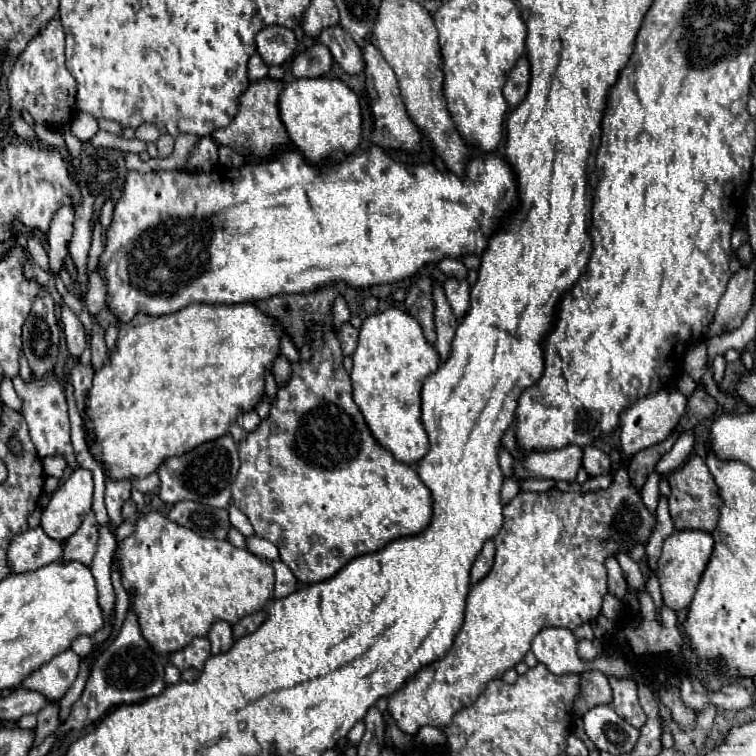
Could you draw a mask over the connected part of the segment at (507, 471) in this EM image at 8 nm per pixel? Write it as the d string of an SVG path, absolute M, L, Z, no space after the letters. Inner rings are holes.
M500 449L500 467L502 467L506 479L510 479L514 473L514 459L506 449Z

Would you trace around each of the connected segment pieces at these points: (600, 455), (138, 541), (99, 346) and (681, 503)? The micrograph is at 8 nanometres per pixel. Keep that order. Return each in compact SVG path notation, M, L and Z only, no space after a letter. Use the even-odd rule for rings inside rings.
M588 445L588 447L584 449L582 465L584 465L584 469L588 471L588 475L592 475L592 477L596 477L596 475L606 475L606 473L610 473L610 469L612 469L610 457L608 457L602 449L598 449L598 447L594 447L594 445Z
M158 511L142 515L136 531L118 545L122 585L136 589L134 611L138 613L142 635L156 653L172 653L194 637L206 637L214 621L234 625L244 615L266 607L274 597L274 569L266 559L258 559L248 549L238 549L230 541L196 535Z
M94 323L90 347L92 347L92 367L94 367L94 371L98 371L108 363L108 349L104 343L104 331L100 329L98 323Z
M692 455L678 471L674 471L670 477L670 515L674 521L674 527L678 531L684 529L700 529L700 531L714 531L718 517L720 517L720 507L722 507L722 499L718 493L718 485L714 483L706 463L702 457Z

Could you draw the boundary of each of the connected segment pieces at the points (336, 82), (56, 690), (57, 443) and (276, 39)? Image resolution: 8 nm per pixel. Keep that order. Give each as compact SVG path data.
M336 77L292 79L280 95L280 117L294 147L312 163L320 163L332 151L352 153L362 137L362 111L356 93Z
M68 649L58 653L50 663L42 665L36 673L32 673L22 687L26 689L34 689L44 693L50 701L62 699L62 695L70 689L70 685L74 683L76 675L78 675L78 667L80 667L80 657Z
M54 375L38 381L36 377L32 377L30 383L24 383L20 377L14 377L14 387L18 397L22 399L22 415L26 419L28 431L32 441L38 445L40 455L62 455L68 465L72 465L74 469L78 467L76 459L74 459L74 451L72 451L72 443L70 443L70 421L68 421L68 405L66 405L66 397L64 397L64 389L62 385L56 381Z
M282 25L264 27L256 35L256 49L266 65L282 65L284 61L292 59L296 51L294 31Z

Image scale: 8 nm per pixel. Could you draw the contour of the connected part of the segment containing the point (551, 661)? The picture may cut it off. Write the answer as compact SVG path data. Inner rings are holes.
M544 627L532 641L532 651L554 675L584 673L596 669L592 661L584 661L576 653L578 639L566 627Z

